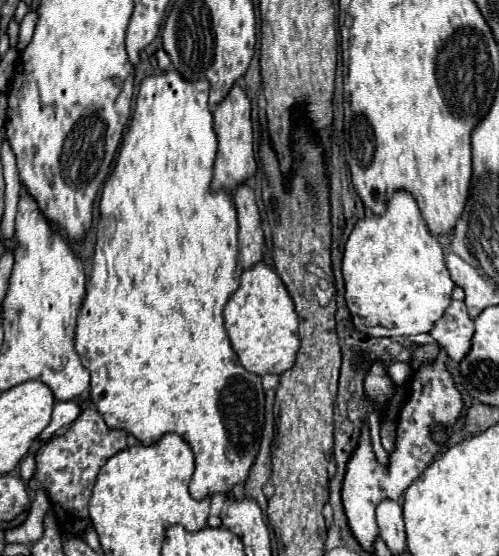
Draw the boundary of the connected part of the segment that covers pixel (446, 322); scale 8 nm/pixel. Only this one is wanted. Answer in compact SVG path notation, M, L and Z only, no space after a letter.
M452 301L444 317L434 325L430 335L446 349L448 357L460 361L470 351L470 339L474 335L474 321L462 301Z

